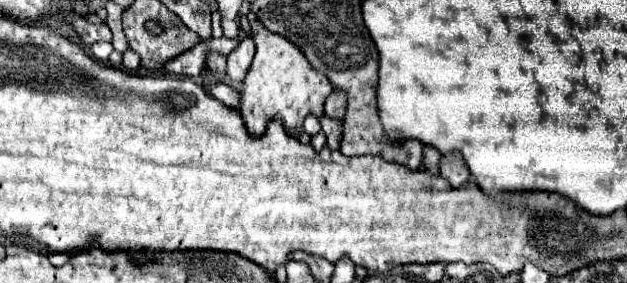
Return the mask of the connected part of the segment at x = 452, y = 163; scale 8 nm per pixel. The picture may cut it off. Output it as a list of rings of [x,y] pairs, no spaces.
[[[451,154],[441,158],[441,176],[449,180],[451,186],[463,186],[469,180],[469,170],[457,154]]]

